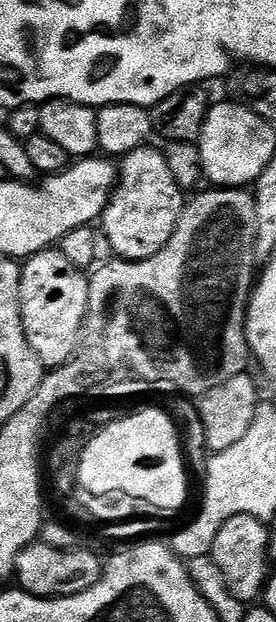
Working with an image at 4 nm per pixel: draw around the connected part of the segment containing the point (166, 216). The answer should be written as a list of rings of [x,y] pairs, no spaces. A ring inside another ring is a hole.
[[[151,145],[138,147],[133,153],[122,156],[117,171],[115,190],[101,216],[101,235],[123,261],[138,261],[153,257],[173,237],[179,215],[185,206],[185,192],[173,181],[169,161],[162,150],[154,151]]]

